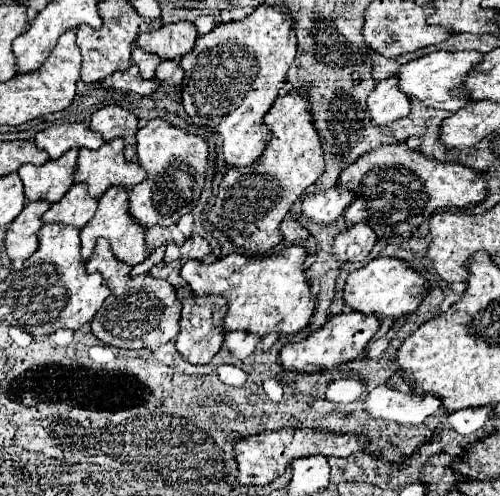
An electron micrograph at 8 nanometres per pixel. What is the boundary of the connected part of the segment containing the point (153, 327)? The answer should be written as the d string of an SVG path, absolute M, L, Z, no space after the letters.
M104 254L102 268L86 268L88 272L100 272L106 286L110 288L110 296L104 300L104 306L92 320L92 334L108 346L116 346L126 350L140 348L156 348L177 338L180 332L180 300L176 298L176 290L166 280L156 280L150 276L130 278L130 268L112 268L112 264L126 266L114 258L114 254Z

